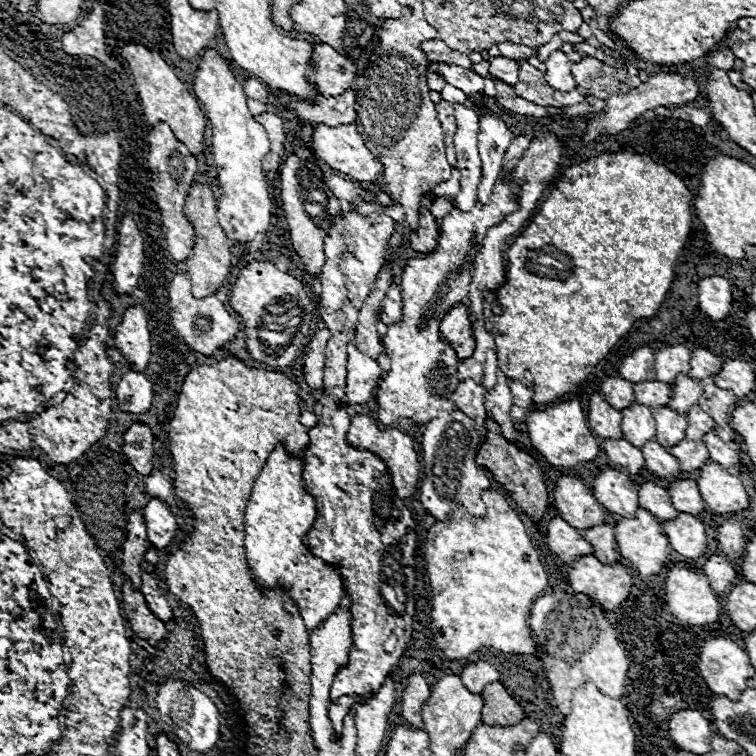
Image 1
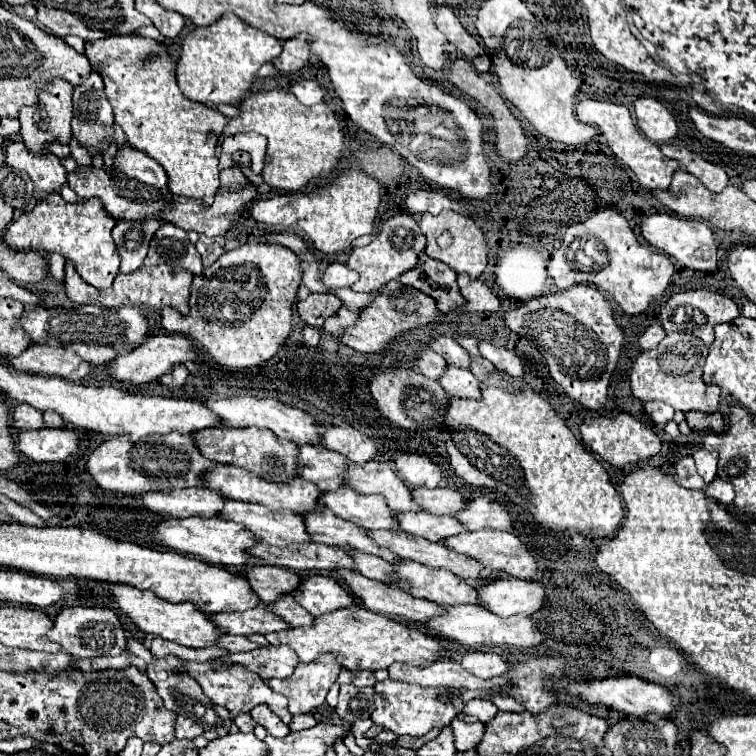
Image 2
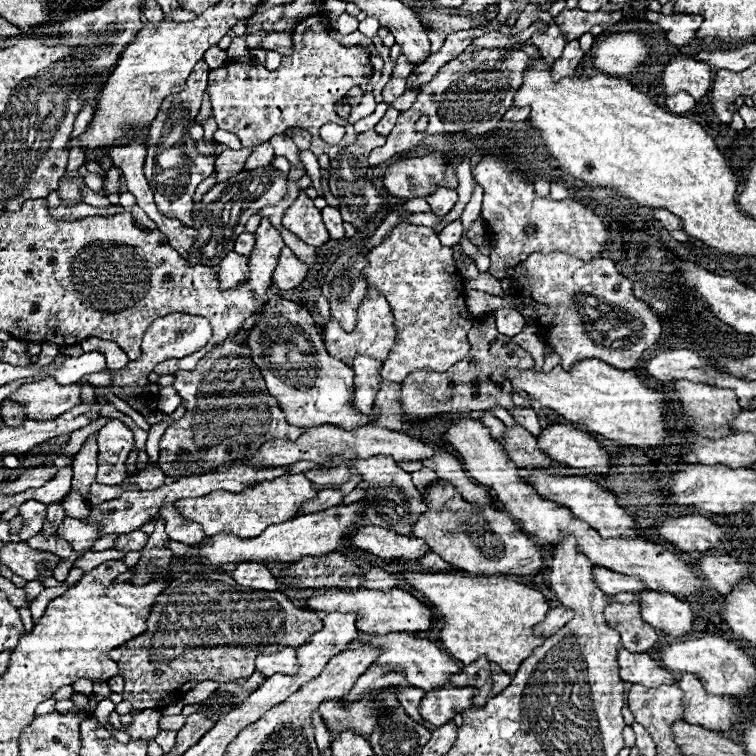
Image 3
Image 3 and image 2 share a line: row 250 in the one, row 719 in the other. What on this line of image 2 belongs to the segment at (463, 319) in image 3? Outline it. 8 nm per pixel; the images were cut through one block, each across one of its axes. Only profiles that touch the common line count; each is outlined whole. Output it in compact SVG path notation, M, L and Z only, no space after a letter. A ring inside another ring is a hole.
M384 680L384 682L376 682L374 686L374 712L370 716L370 720L378 726L382 726L384 730L394 732L396 736L424 736L426 732L430 732L432 728L444 728L452 722L452 718L456 716L456 708L452 706L452 702L444 702L440 700L442 696L448 696L446 688L424 688L420 684L406 684L406 682L398 682L398 680Z

